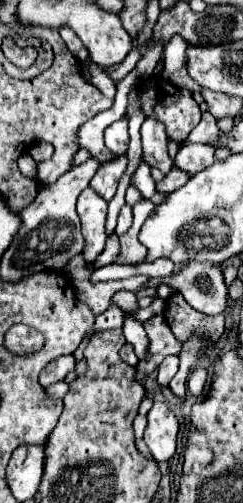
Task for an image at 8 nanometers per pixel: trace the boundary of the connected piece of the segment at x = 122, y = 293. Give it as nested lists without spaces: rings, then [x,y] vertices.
[[[119,290],[119,292],[115,292],[115,296],[113,296],[111,302],[113,302],[115,306],[123,308],[123,310],[129,310],[129,312],[137,310],[137,296],[135,296],[133,292],[127,292],[127,290]]]

